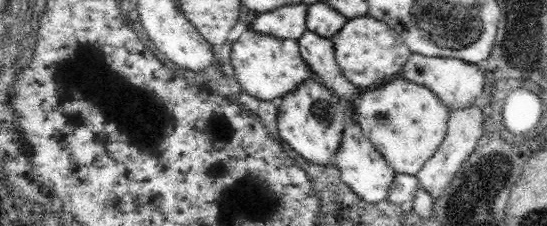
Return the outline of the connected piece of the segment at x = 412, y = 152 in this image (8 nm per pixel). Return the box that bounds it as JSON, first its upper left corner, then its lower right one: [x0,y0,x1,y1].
[356,75,450,176]

